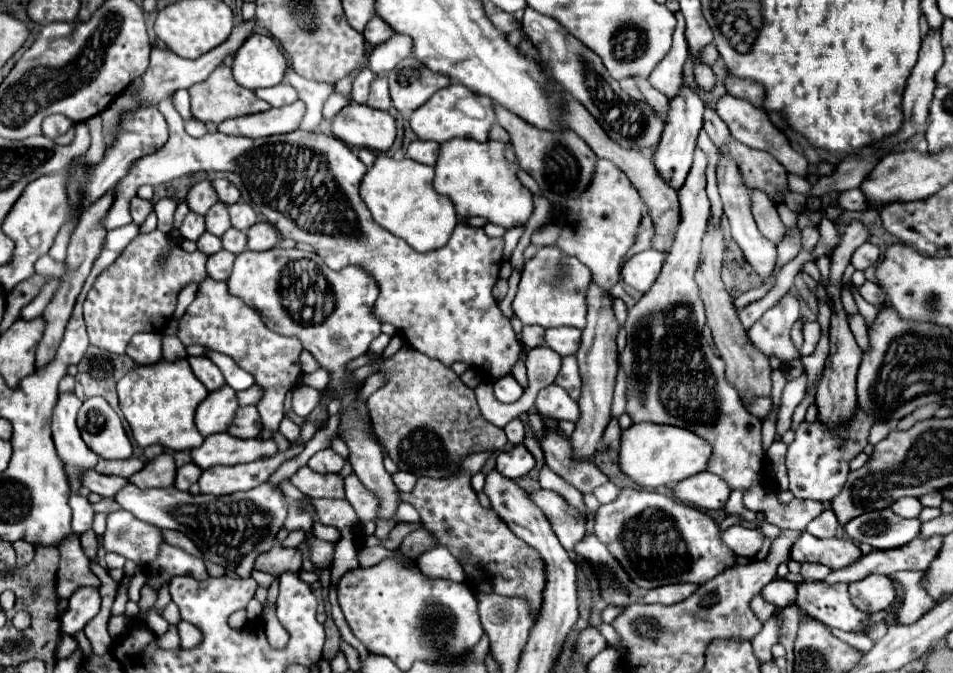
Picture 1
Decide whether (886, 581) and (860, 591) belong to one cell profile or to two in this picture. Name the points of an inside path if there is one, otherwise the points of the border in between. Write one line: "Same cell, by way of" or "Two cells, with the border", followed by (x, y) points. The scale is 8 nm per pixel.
Same cell, by way of (873, 589)

